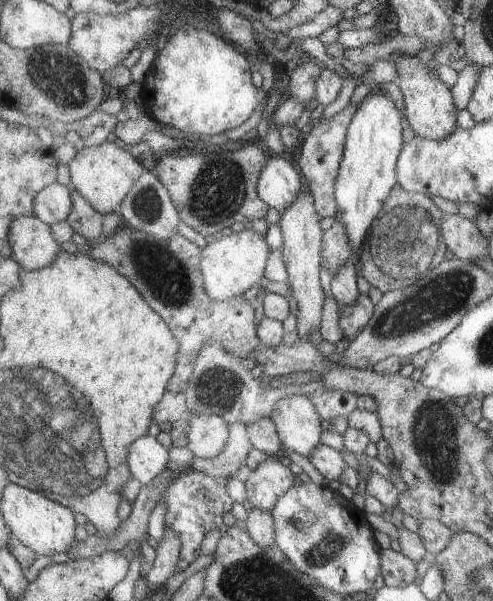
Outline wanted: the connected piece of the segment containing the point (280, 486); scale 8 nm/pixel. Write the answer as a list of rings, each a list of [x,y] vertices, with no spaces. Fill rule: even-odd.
[[[268,457],[250,470],[244,488],[246,500],[261,511],[270,512],[291,484],[293,474],[279,460]]]

